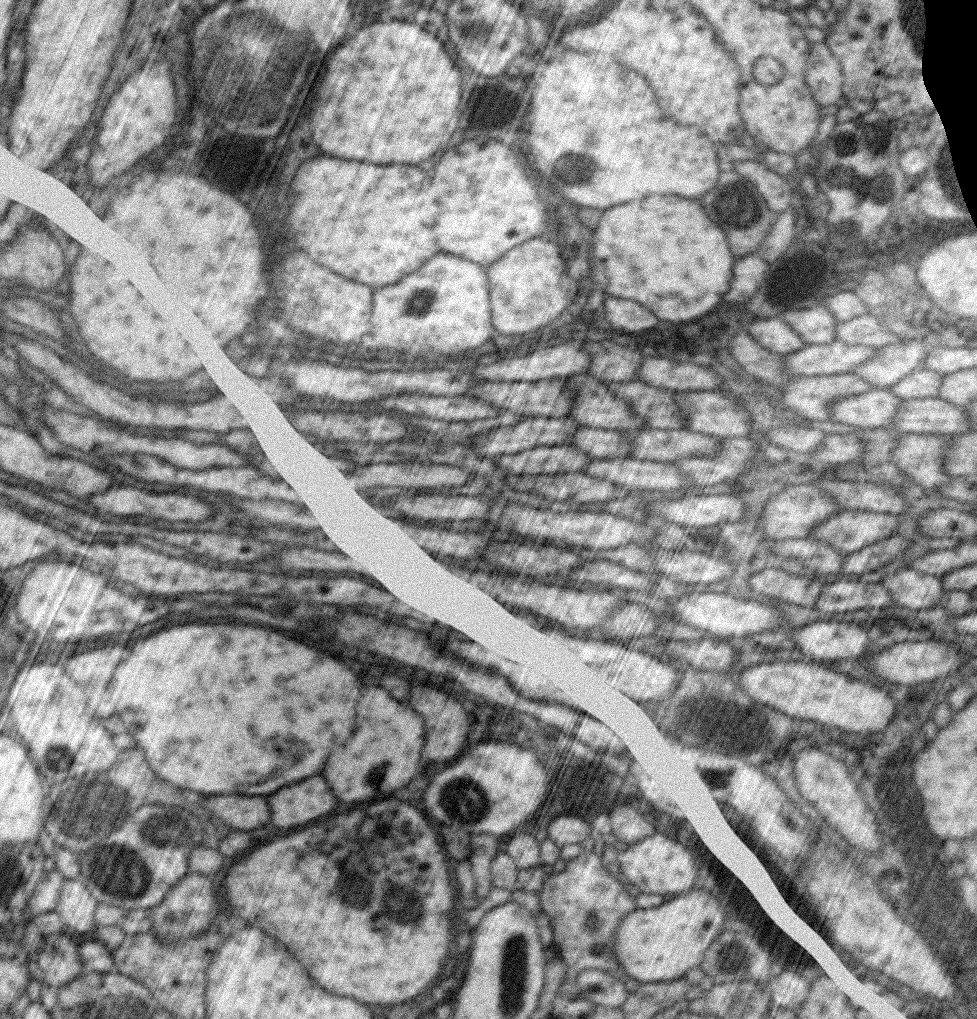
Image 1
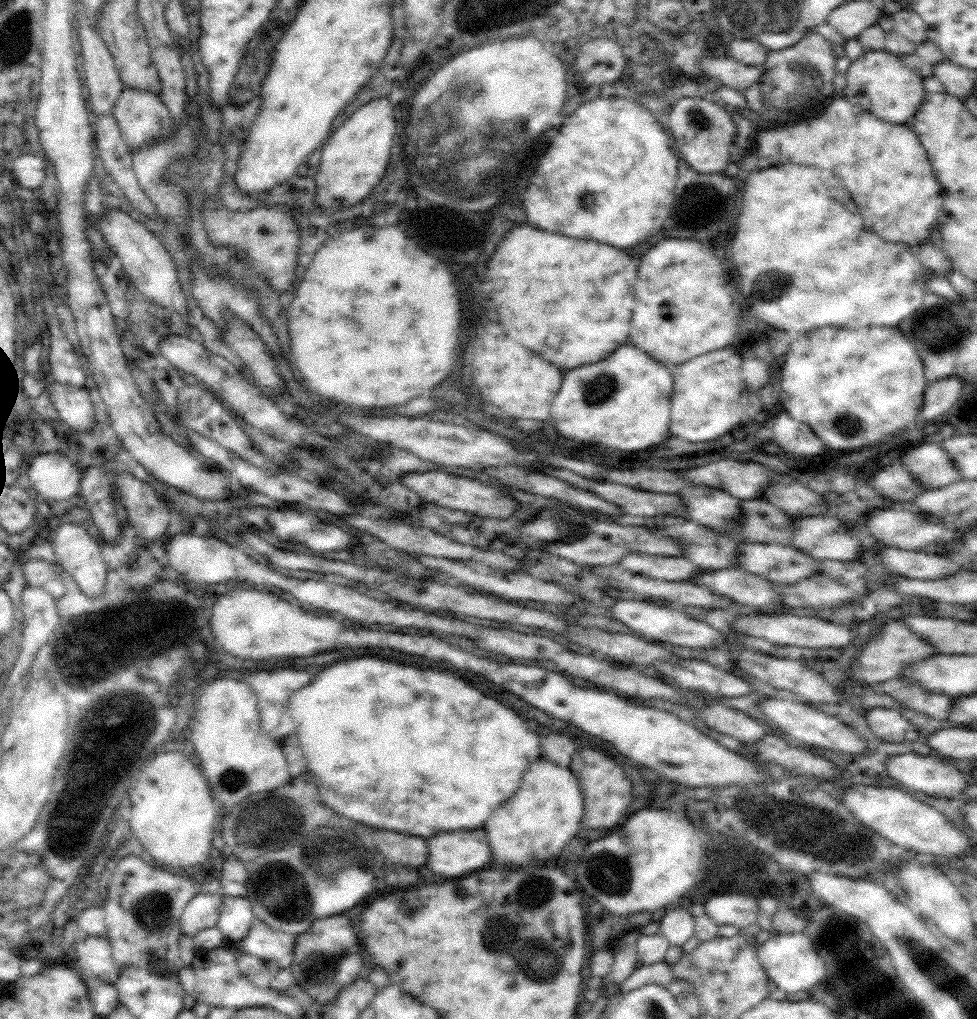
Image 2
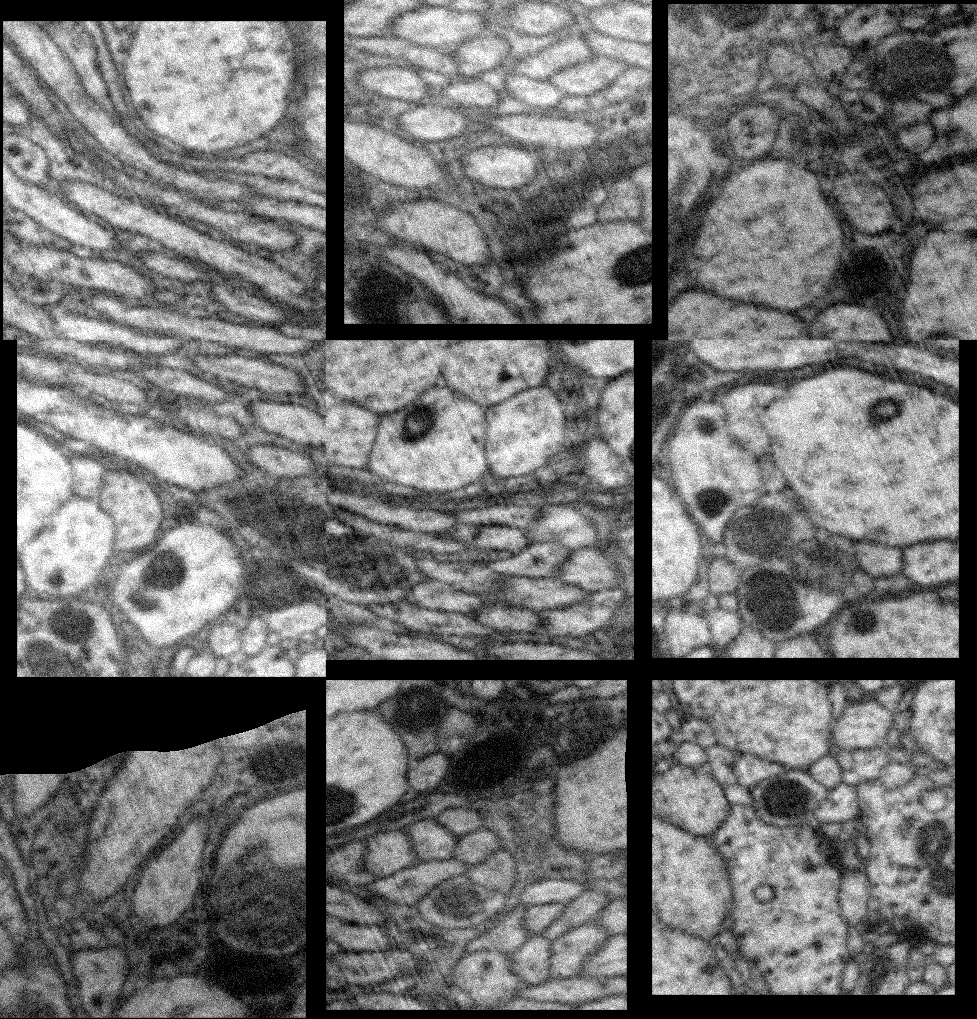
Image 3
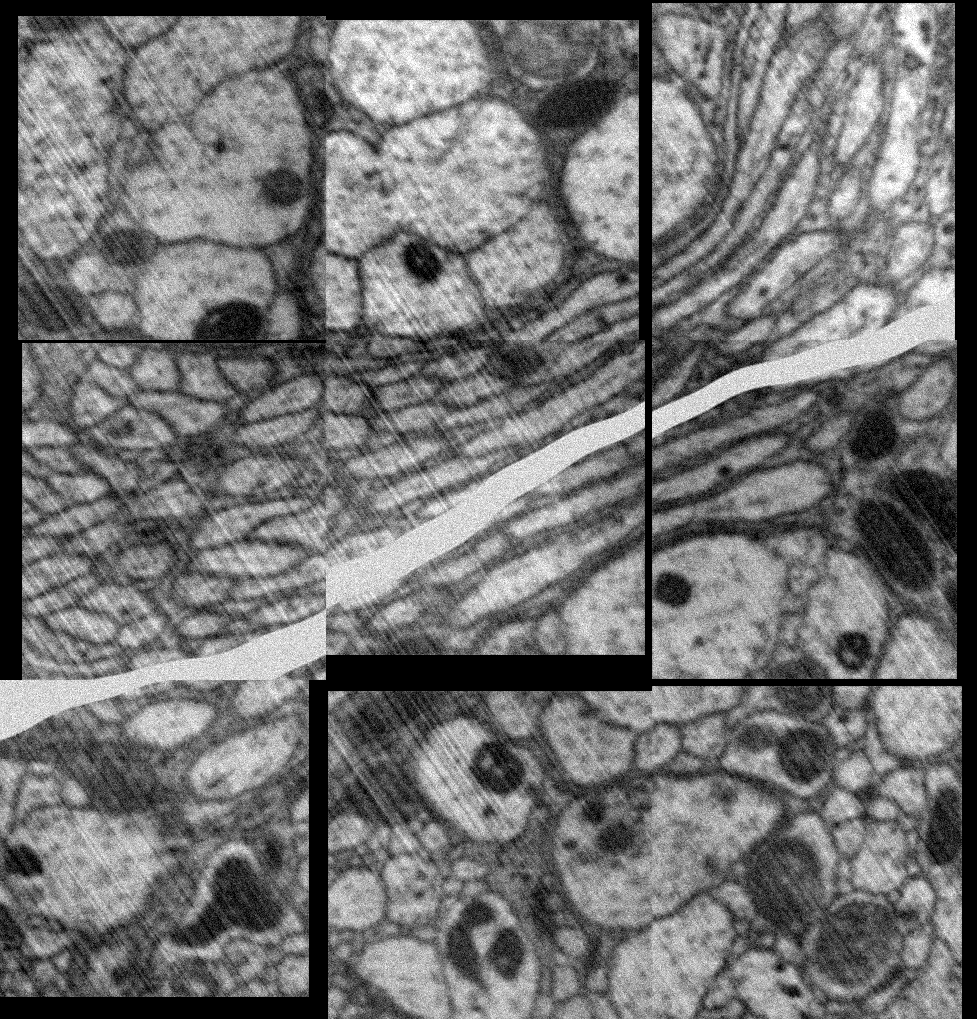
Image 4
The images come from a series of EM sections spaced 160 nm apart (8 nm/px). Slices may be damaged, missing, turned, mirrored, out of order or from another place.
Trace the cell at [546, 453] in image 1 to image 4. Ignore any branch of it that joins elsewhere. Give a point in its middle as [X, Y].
[457, 395]

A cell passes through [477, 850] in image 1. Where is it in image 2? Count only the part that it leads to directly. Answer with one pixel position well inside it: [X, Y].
[626, 950]

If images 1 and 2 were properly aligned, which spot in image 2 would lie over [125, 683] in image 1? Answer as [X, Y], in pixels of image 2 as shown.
[309, 705]

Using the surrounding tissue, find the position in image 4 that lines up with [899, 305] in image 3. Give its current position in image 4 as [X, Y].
[316, 133]

